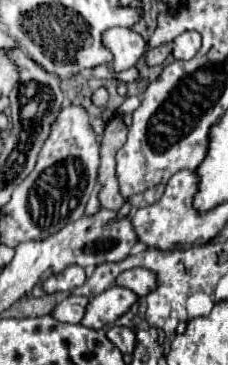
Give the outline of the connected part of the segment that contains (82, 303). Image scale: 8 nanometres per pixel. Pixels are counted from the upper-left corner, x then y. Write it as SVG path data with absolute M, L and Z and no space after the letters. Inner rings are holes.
M67 296L65 300L61 300L55 310L51 312L51 316L59 322L69 322L69 324L77 324L81 322L83 318L83 312L85 312L85 306L87 306L89 298L85 296Z

